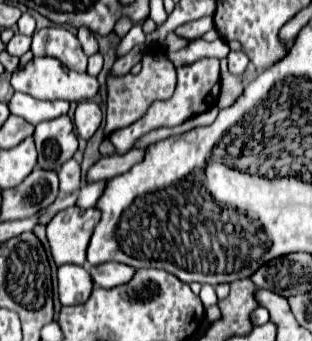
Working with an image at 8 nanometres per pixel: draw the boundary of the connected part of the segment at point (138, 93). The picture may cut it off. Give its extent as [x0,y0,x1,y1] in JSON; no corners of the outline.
[104,48,177,135]

